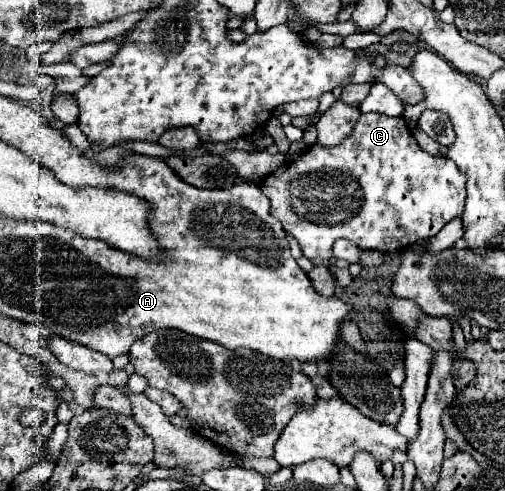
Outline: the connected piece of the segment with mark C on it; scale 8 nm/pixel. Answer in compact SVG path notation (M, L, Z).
M370 112L370 114L362 114L360 116L354 132L342 144L332 146L332 148L326 148L322 144L312 144L312 148L308 148L304 154L298 156L298 172L290 170L290 166L284 166L278 172L272 172L270 176L266 176L260 182L260 190L270 200L270 214L276 220L282 222L282 228L288 234L292 234L298 240L298 244L302 248L302 254L306 258L310 258L314 262L314 266L320 266L320 264L328 266L330 258L332 258L332 244L338 238L346 238L352 244L356 244L358 248L362 248L362 250L388 252L388 250L402 250L402 248L408 248L412 242L428 240L428 238L436 236L446 226L446 222L450 222L456 216L462 216L462 212L464 212L464 204L466 204L466 174L462 174L462 170L452 160L448 160L448 158L434 158L428 152L424 152L418 146L416 138L412 136L412 132L410 132L410 128L408 128L408 124L406 124L406 120L402 116L386 116L386 114Z

